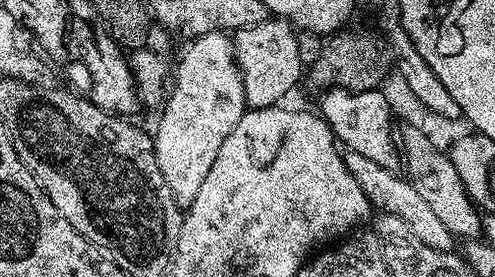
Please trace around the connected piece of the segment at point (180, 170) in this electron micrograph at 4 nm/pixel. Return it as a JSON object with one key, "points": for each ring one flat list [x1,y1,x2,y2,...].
{"points":[[224,32,198,36,177,64,173,93,164,101,153,149,177,207,184,210,195,202,199,186,207,178,219,149,247,110,241,71,233,58,233,41]]}

